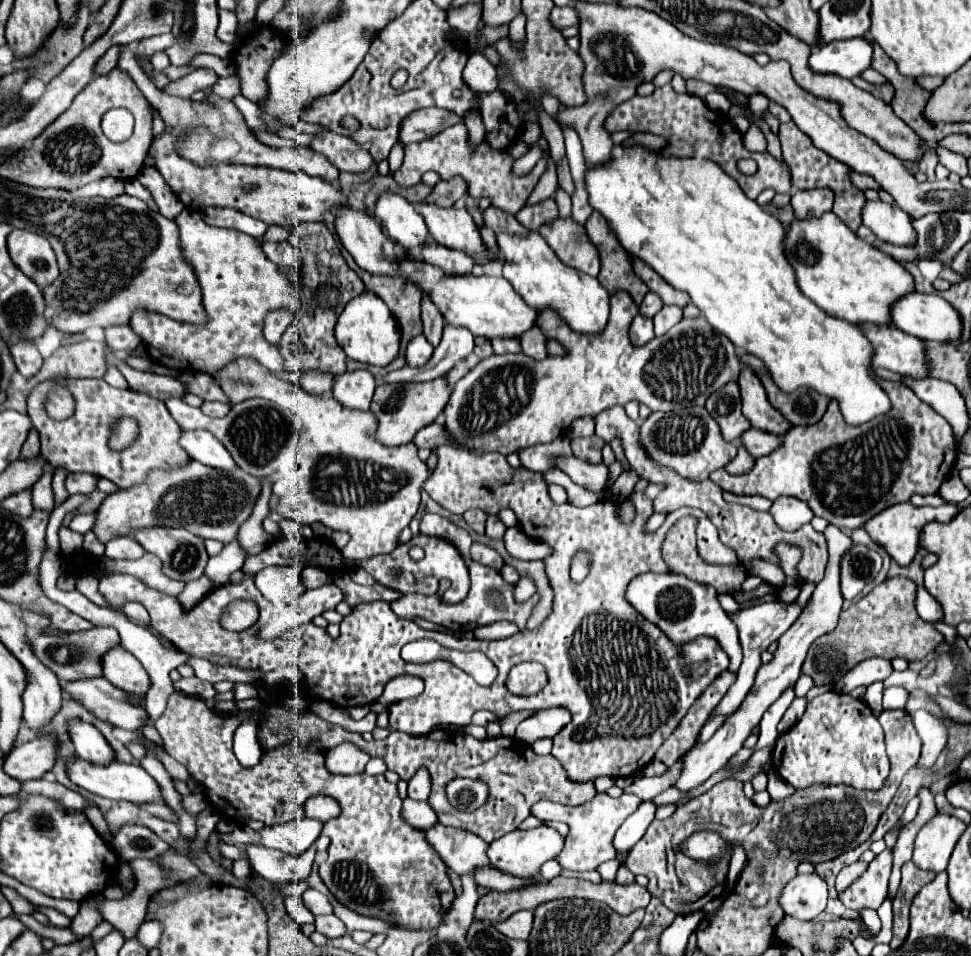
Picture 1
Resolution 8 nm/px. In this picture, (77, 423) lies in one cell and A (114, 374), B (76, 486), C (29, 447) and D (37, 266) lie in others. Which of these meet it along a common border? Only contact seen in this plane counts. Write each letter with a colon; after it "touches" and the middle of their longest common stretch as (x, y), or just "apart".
A: touches (112, 385)
B: touches (86, 472)
C: touches (39, 437)
D: apart

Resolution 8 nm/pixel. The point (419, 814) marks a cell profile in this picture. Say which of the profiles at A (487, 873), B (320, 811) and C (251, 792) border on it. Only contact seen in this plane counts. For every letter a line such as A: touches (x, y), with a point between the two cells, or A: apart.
A: apart
B: apart
C: touches (405, 820)

